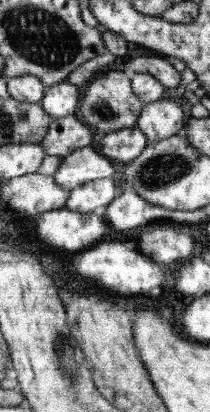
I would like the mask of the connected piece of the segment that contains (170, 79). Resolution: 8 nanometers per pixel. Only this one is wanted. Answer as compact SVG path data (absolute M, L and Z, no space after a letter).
M160 56L159 58L135 58L135 60L125 61L124 69L129 72L141 72L141 74L151 74L163 87L168 89L177 88L181 81L181 72L173 67L173 61Z

